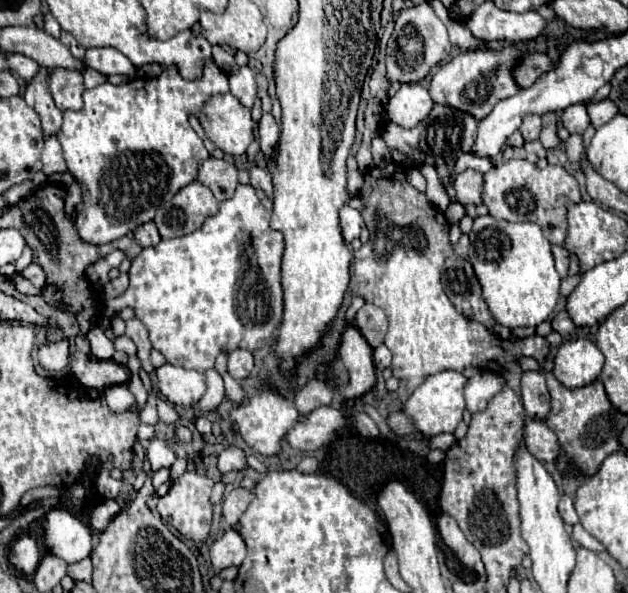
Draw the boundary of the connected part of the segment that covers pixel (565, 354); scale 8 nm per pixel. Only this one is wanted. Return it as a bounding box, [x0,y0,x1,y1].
[553,338,605,388]

